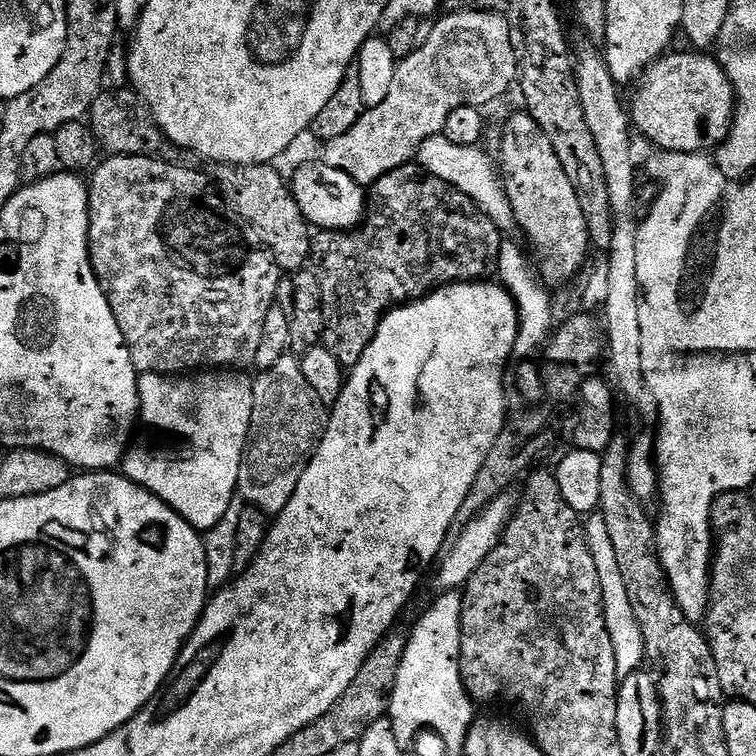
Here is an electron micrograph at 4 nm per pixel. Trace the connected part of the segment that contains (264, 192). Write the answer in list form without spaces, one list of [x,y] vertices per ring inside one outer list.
[[[218,164],[207,165],[206,171],[224,194],[224,200],[240,216],[245,216],[270,241],[281,267],[300,268],[312,252],[312,236],[308,219],[302,214],[286,176],[271,164]]]

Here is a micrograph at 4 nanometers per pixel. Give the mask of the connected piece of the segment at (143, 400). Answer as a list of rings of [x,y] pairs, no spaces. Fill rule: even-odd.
[[[200,370],[195,374],[145,372],[139,377],[139,419],[148,433],[141,448],[133,447],[125,455],[123,475],[167,502],[197,530],[215,527],[238,492],[240,468],[250,443],[254,414],[254,380],[248,374],[244,370]]]

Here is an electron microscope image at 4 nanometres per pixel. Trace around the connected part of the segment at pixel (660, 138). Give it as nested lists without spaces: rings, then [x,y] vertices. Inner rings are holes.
[[[696,50],[688,51],[692,52],[673,51],[661,56],[639,77],[640,89],[637,90],[632,104],[630,100],[630,119],[635,131],[641,137],[644,135],[650,143],[657,144],[657,149],[666,152],[703,152],[723,144],[732,131],[736,115],[736,93],[724,71],[723,63],[719,59],[711,60],[708,54],[701,54]]]

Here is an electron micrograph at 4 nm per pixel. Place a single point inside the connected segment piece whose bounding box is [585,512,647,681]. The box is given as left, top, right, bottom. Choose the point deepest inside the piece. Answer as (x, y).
(629, 645)

